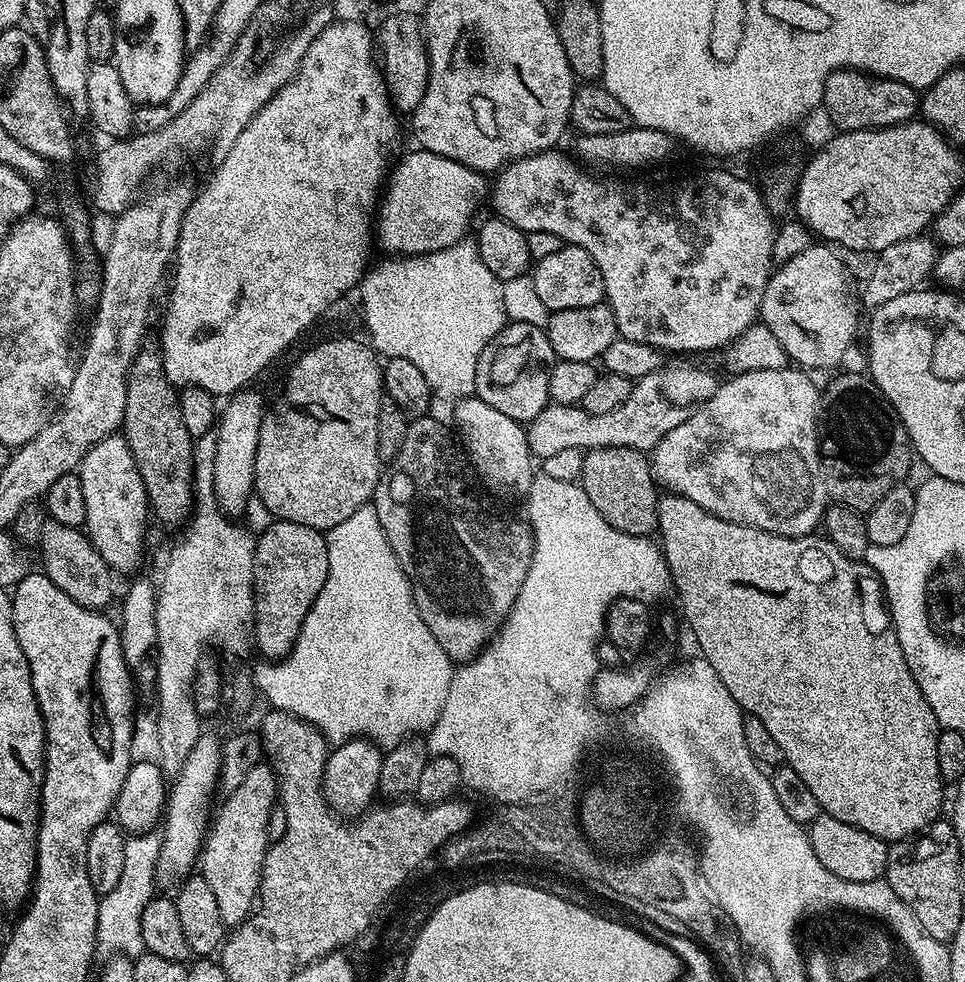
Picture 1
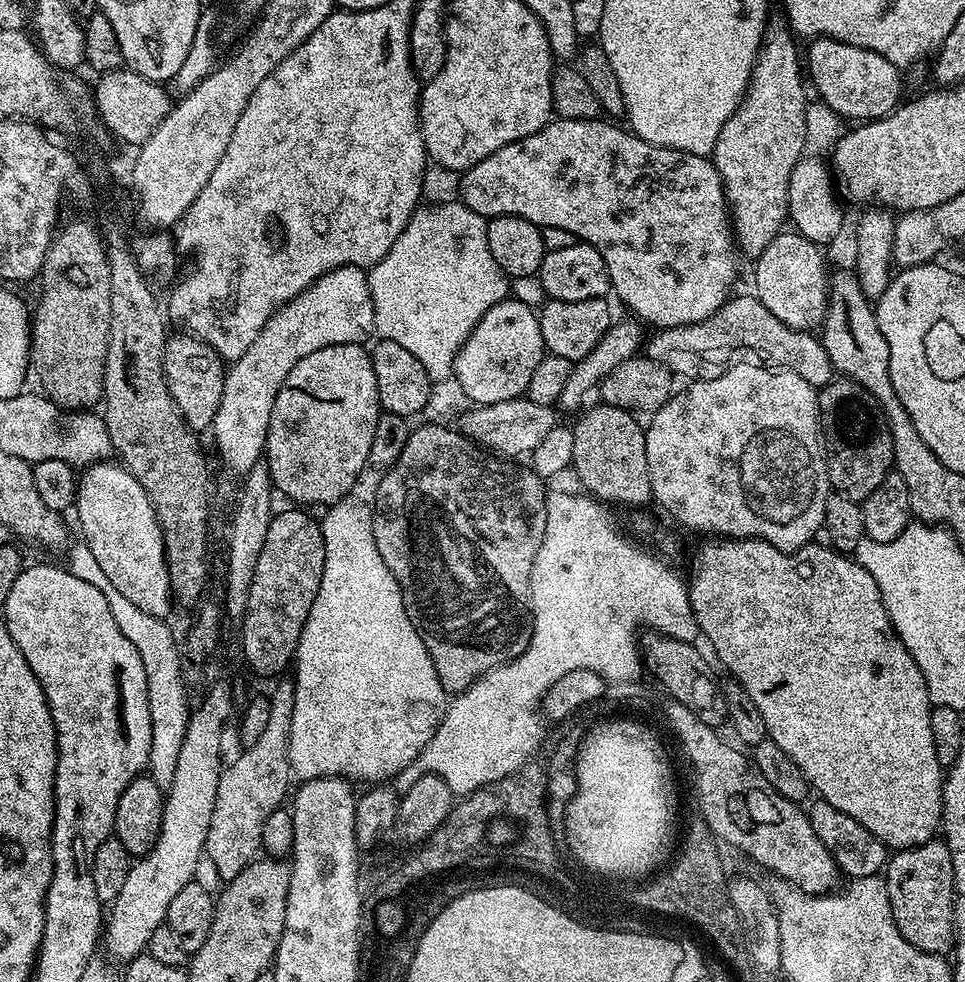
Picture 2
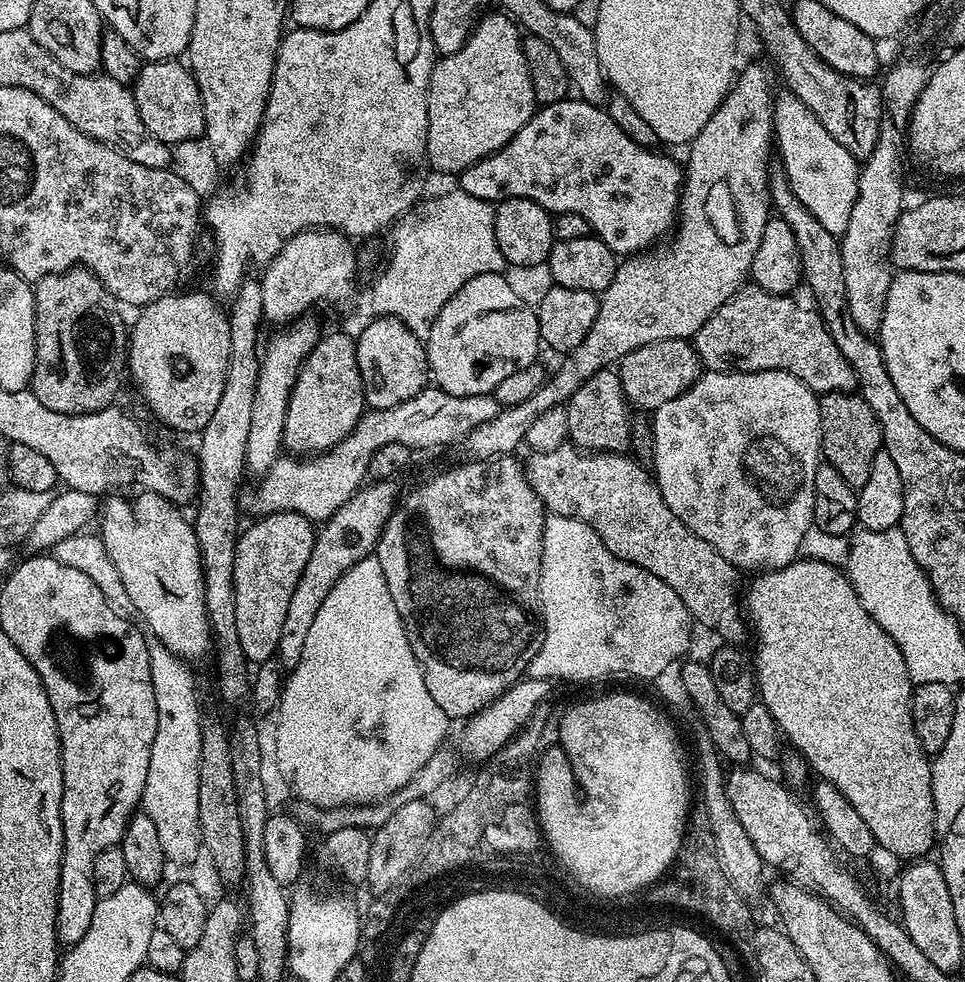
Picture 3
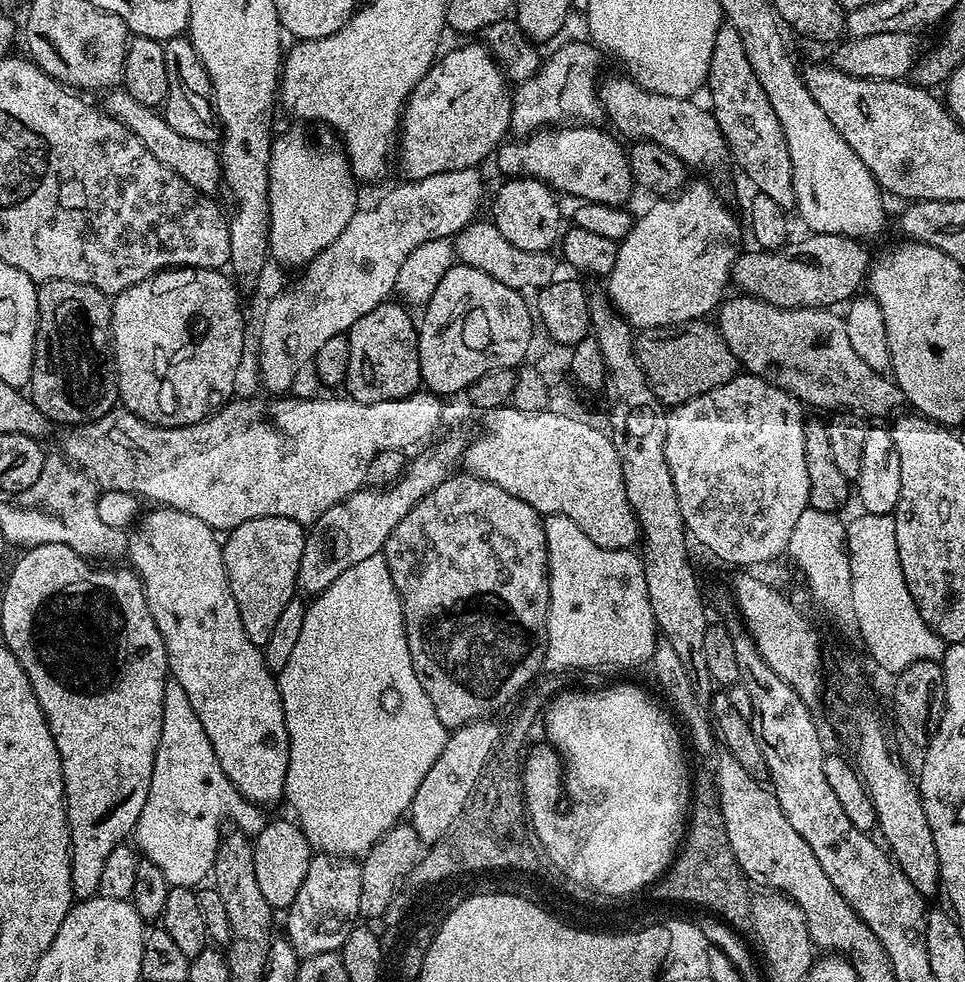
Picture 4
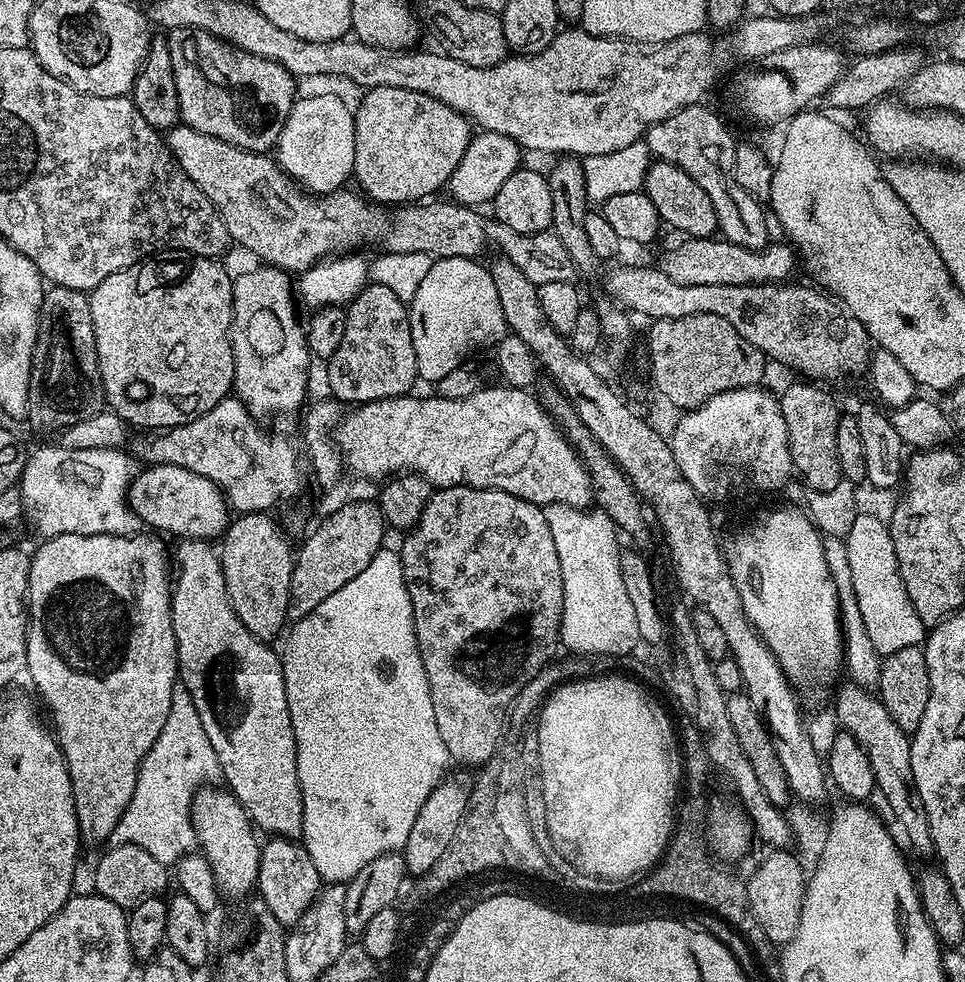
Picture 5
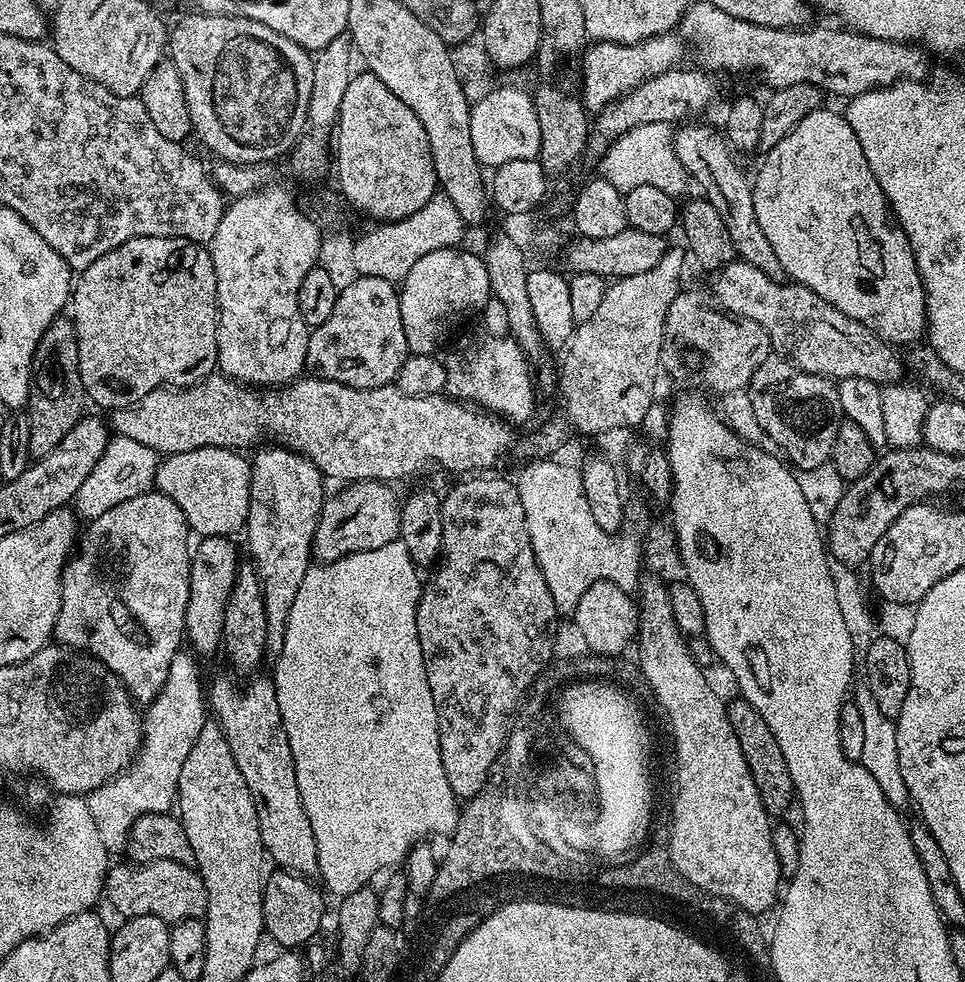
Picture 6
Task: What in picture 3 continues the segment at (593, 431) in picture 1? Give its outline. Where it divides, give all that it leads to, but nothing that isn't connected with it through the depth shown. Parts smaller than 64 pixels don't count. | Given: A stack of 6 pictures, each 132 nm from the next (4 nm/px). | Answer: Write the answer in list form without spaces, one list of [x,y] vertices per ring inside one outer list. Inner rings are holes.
[[[429,386],[423,388],[410,402],[402,402],[393,408],[378,408],[365,411],[360,421],[354,426],[354,430],[342,442],[338,442],[331,450],[319,454],[309,455],[307,458],[281,458],[270,466],[268,472],[263,473],[260,485],[256,488],[256,497],[252,504],[257,508],[257,513],[267,514],[269,512],[293,512],[302,514],[307,520],[323,522],[329,520],[335,512],[356,492],[359,492],[362,485],[369,479],[368,467],[370,458],[382,446],[390,442],[402,442],[402,446],[419,450],[419,448],[440,448],[443,444],[452,444],[463,441],[464,437],[470,434],[482,422],[490,422],[501,412],[501,404],[496,401],[492,394],[486,396],[459,396],[458,394],[446,394],[438,387]]]

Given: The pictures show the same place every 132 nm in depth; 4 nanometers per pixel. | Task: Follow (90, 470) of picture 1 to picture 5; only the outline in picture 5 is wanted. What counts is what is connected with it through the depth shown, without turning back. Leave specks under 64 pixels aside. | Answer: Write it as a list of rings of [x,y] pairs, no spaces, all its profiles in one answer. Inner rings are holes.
[[[181,539],[174,552],[174,583],[172,585],[172,625],[174,626],[174,638],[176,639],[176,666],[178,669],[178,680],[185,690],[194,698],[194,707],[198,710],[198,718],[202,718],[202,726],[206,729],[206,738],[210,738],[210,746],[214,746],[216,755],[216,766],[219,775],[224,776],[228,783],[227,791],[232,793],[237,802],[248,813],[248,819],[261,832],[269,837],[287,836],[289,838],[299,837],[302,833],[302,790],[298,782],[298,762],[296,761],[296,743],[294,742],[294,730],[290,726],[290,710],[286,702],[286,686],[284,685],[284,666],[281,657],[265,641],[254,638],[246,626],[232,609],[226,594],[226,582],[222,574],[220,557],[217,549],[207,540],[185,540]]]

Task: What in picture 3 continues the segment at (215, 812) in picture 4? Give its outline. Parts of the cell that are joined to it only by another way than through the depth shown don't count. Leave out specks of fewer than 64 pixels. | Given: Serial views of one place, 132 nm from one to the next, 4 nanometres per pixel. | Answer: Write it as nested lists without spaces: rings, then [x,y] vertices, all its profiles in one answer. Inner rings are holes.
[[[155,638],[148,640],[148,653],[154,706],[158,706],[158,730],[154,734],[154,746],[150,746],[150,770],[146,770],[142,811],[154,822],[165,857],[171,863],[184,864],[195,859],[202,848],[198,816],[202,710],[196,697],[196,680],[184,657],[166,650]]]

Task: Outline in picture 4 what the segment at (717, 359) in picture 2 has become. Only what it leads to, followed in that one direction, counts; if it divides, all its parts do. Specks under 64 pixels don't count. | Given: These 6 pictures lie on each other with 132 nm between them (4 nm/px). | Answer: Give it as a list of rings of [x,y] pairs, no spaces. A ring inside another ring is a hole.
[[[729,295],[721,303],[718,309],[718,327],[724,345],[732,351],[745,373],[769,380],[774,386],[795,396],[801,405],[809,409],[832,408],[831,410],[854,412],[857,416],[871,418],[891,417],[903,409],[900,407],[905,407],[904,395],[895,379],[870,370],[870,366],[866,366],[866,362],[858,358],[854,346],[850,346],[850,337],[846,335],[843,315],[836,313],[835,316],[835,311],[826,308],[776,308],[764,300],[757,300],[755,296],[735,295]]]

